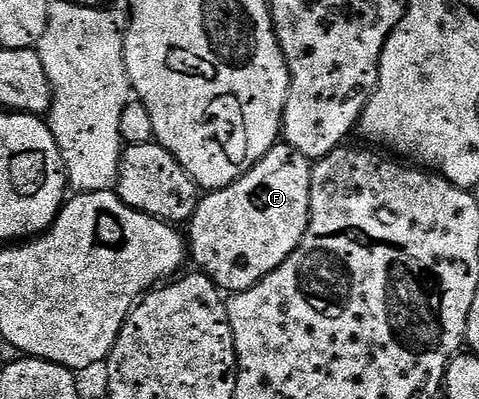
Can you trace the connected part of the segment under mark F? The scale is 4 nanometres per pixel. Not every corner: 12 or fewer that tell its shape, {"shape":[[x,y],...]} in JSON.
{"shape":[[277,143],[205,192],[190,257],[221,290],[254,287],[300,246],[309,158]]}

